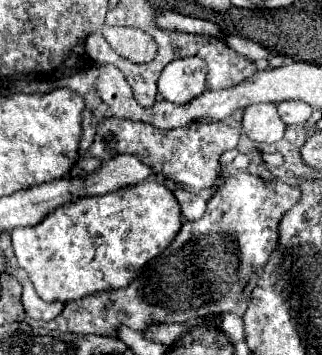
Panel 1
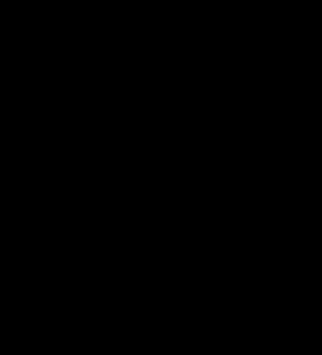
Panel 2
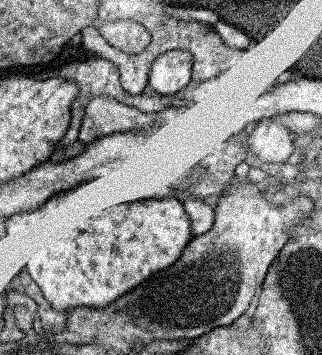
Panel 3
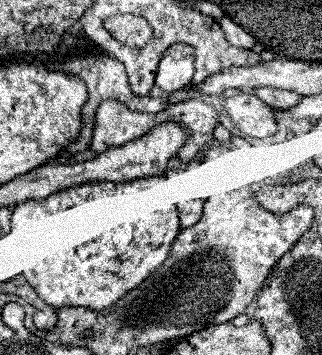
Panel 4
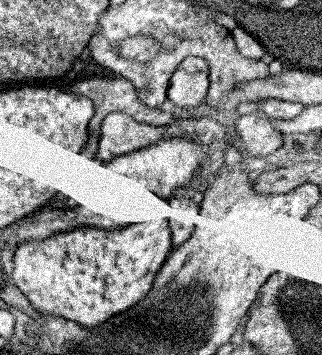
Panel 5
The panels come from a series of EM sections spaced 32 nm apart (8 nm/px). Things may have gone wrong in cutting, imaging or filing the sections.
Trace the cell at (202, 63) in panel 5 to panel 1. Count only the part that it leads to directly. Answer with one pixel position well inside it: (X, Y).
(183, 80)

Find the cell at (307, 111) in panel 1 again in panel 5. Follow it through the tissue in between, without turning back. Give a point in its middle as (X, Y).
(272, 109)

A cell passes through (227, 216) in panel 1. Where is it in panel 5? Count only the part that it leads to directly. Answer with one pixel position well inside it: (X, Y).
(196, 305)

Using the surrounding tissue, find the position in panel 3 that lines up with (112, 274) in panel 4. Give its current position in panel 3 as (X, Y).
(114, 268)

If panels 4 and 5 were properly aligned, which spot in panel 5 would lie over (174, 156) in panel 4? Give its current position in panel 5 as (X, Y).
(179, 185)

